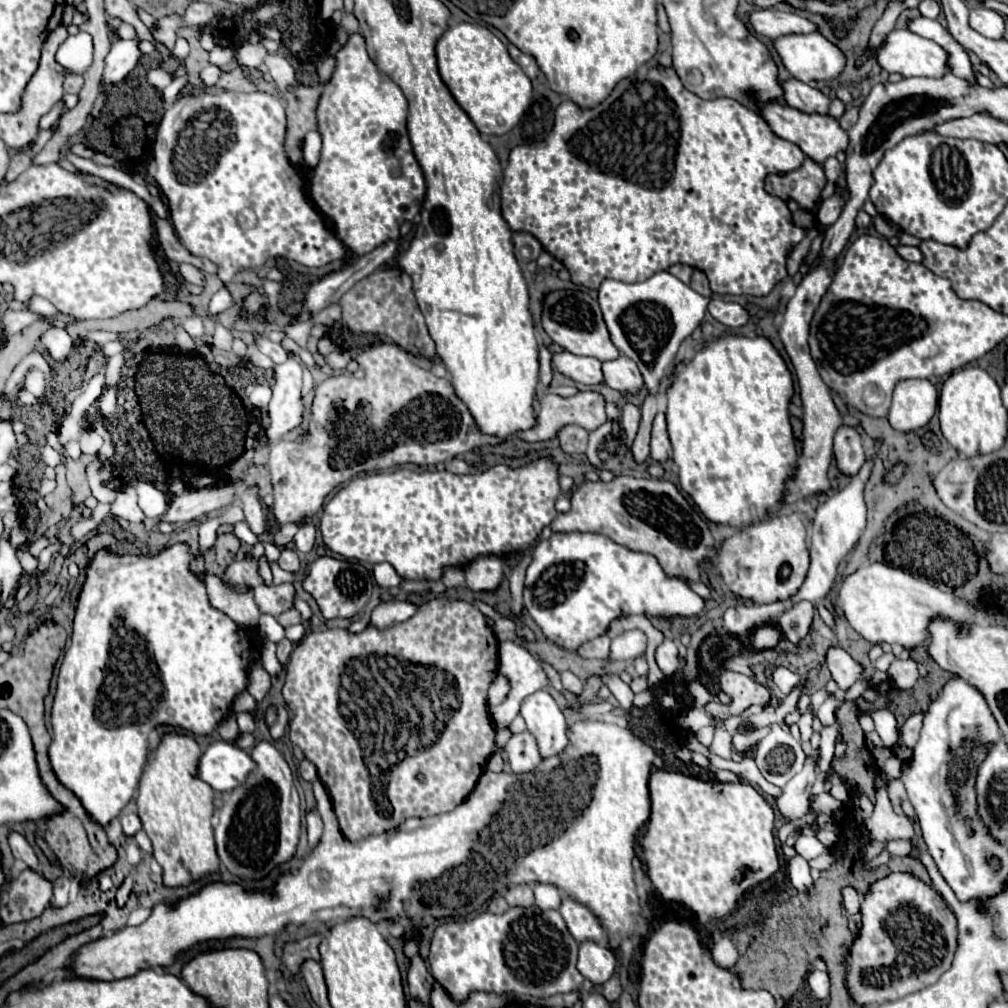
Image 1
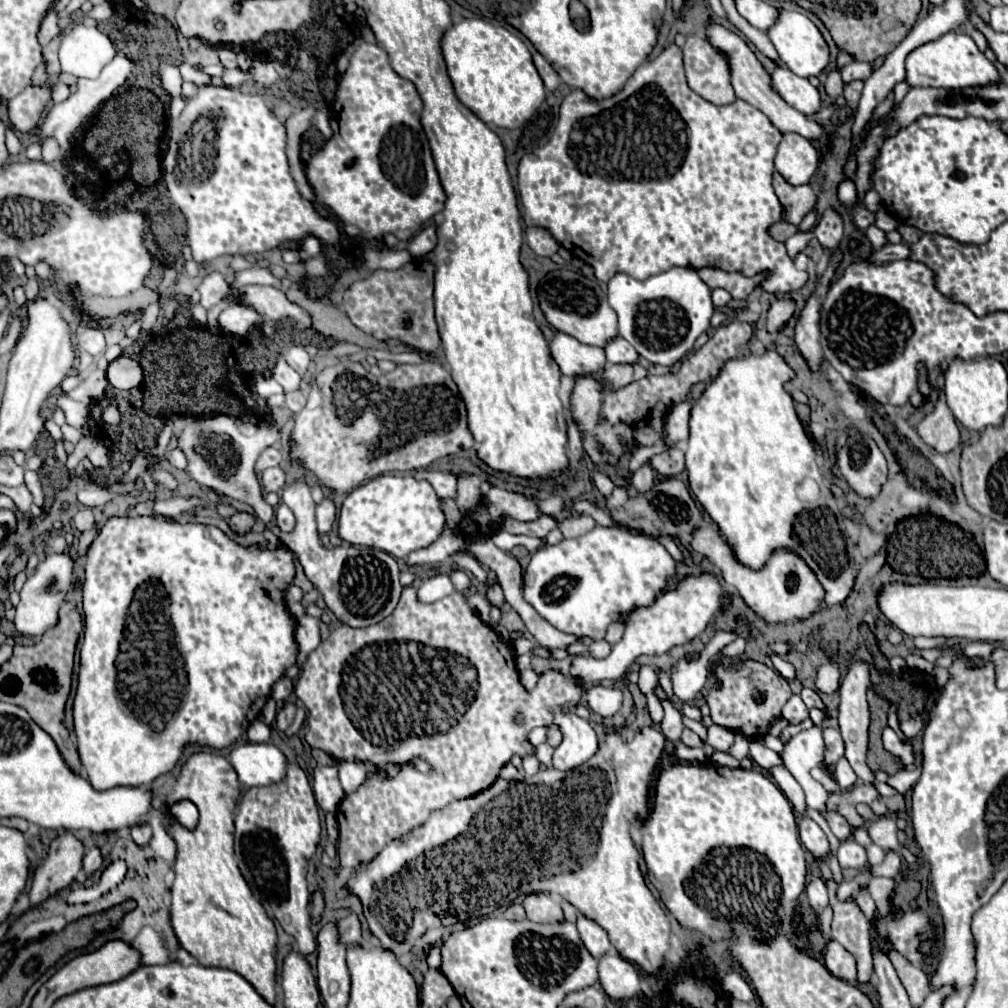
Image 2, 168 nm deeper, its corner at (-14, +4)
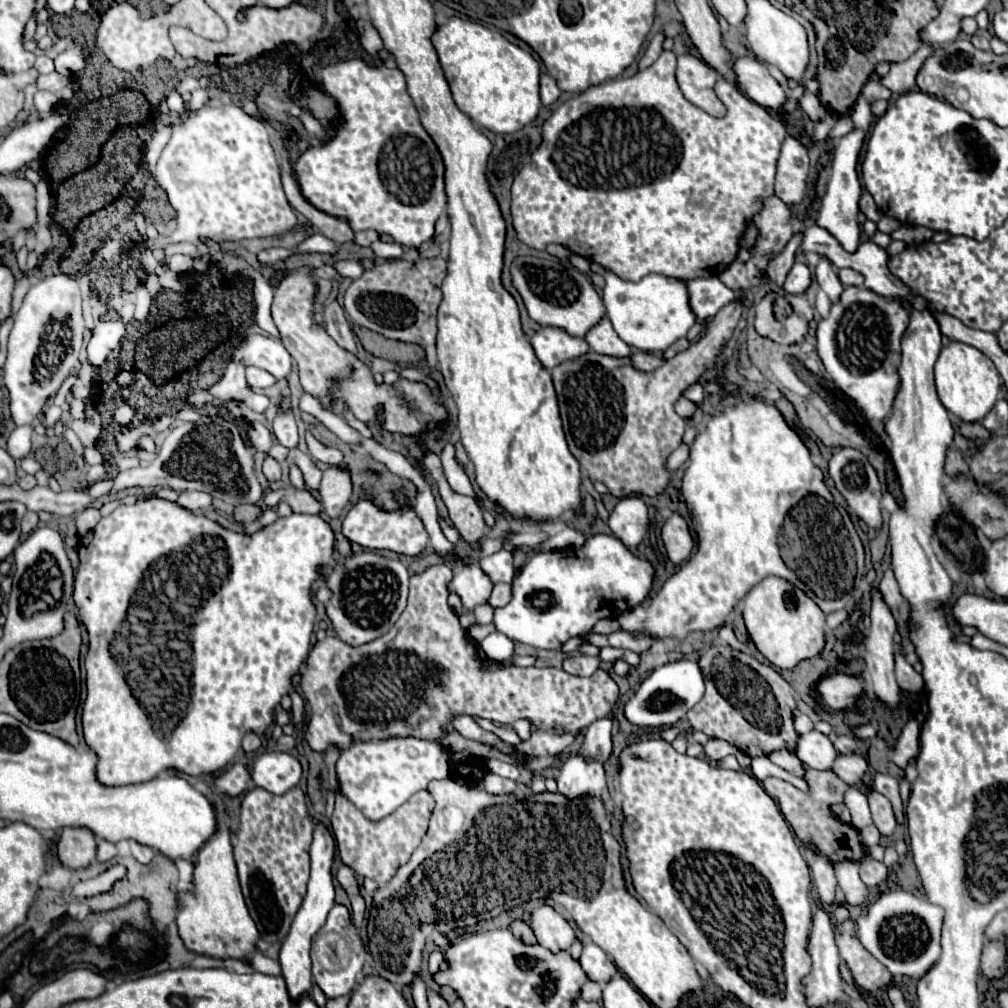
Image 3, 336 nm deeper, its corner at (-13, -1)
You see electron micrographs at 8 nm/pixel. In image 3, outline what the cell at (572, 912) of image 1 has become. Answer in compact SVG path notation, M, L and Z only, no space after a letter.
M591 941L583 943L583 953L581 953L579 963L581 963L581 969L585 971L585 975L597 983L609 983L617 973L617 967L607 959L605 951L601 947L593 945Z

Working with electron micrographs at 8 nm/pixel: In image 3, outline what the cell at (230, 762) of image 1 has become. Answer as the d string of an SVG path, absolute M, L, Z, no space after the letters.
M263 751L251 761L253 783L277 795L293 789L301 779L301 771L299 759L281 751Z

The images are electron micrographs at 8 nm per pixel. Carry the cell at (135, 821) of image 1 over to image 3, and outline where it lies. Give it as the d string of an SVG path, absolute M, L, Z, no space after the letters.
M129 841L129 845L131 845L131 853L133 853L133 857L139 861L139 863L149 863L151 859L153 859L153 855L155 855L155 851L151 849L151 847L147 847L147 845L141 845L141 843L137 843L137 841Z

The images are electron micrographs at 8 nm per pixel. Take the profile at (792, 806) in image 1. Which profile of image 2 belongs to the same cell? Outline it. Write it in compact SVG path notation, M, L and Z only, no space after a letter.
M824 730L824 758L822 770L830 770L842 756L844 756L844 742L838 730Z

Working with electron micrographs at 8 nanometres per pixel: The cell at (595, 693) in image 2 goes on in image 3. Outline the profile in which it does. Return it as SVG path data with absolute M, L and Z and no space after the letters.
M607 717L591 723L583 735L579 755L587 761L605 763L611 755L611 721Z

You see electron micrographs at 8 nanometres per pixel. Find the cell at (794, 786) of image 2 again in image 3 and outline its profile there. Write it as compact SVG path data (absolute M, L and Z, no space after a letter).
M815 847L807 849L809 857L811 857L811 873L813 873L813 881L817 887L817 893L821 897L823 903L831 905L835 899L835 891L837 891L837 879L833 873L833 865L815 851Z

